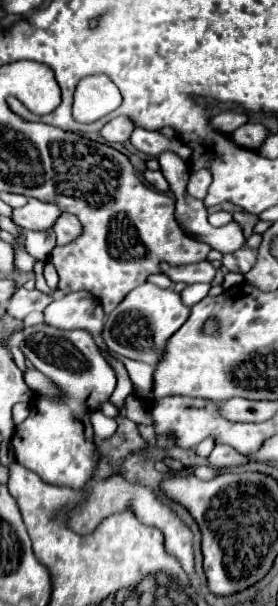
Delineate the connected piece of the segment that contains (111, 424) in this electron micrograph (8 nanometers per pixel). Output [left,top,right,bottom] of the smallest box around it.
[92,412,116,438]

